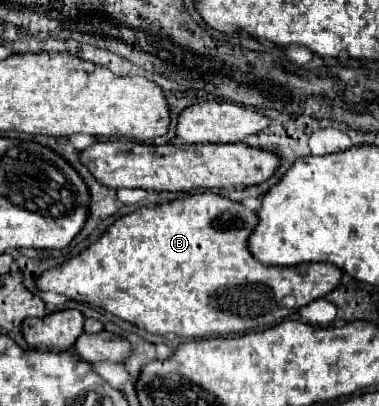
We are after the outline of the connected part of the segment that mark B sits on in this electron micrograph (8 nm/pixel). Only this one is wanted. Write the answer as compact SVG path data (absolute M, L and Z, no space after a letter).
M200 192L184 200L144 206L118 218L88 250L58 268L46 270L38 280L44 292L58 292L78 302L100 306L118 318L152 334L176 334L180 338L208 338L244 334L270 328L310 302L330 294L342 282L334 264L266 266L248 250L248 238L258 226L258 214L240 202L214 192Z

